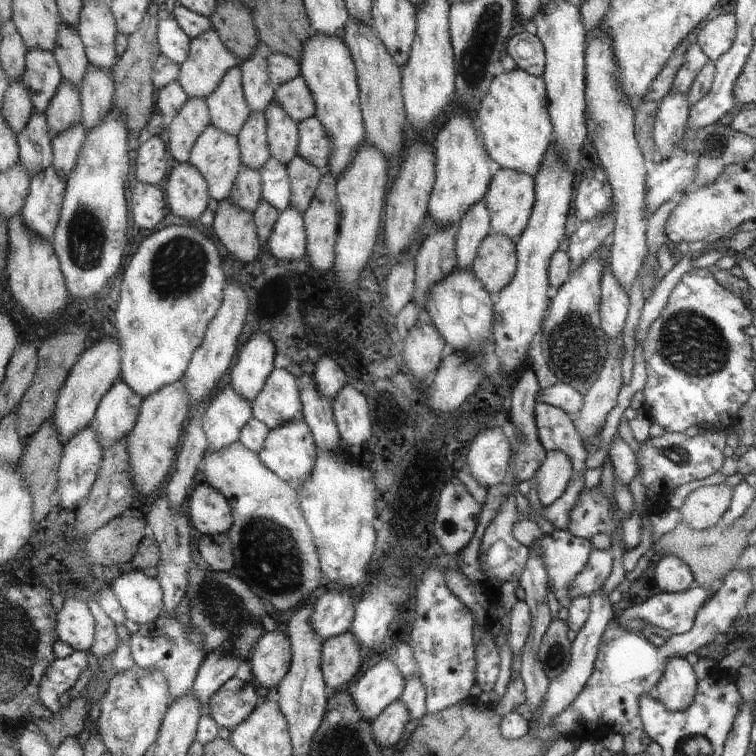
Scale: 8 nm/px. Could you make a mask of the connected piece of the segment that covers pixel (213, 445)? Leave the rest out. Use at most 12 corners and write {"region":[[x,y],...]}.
{"region":[[230,378],[214,392],[201,424],[208,451],[240,440],[252,402]]}

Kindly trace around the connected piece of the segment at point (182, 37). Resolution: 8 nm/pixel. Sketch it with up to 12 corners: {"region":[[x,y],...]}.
{"region":[[170,13],[159,21],[162,54],[179,66],[192,39]]}

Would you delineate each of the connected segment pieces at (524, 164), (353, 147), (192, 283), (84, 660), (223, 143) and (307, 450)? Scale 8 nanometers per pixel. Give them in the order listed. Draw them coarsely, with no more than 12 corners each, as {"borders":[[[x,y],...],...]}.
{"borders":[[[517,68],[474,115],[496,167],[536,176],[555,140],[548,85]],[[315,33],[302,75],[329,131],[327,170],[355,163],[366,140],[361,84],[348,44]],[[195,226],[143,239],[114,333],[144,400],[186,374],[223,306]],[[89,656],[56,659],[40,680],[40,702],[59,711],[59,695],[72,690]],[[211,124],[190,161],[219,203],[245,165],[238,137]],[[304,419],[270,429],[259,455],[283,480],[312,475],[318,448]]]}

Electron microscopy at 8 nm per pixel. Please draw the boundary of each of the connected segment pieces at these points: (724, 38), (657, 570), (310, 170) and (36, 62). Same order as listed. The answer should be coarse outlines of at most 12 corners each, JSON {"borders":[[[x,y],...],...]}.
{"borders":[[[719,14],[697,32],[700,51],[715,62],[731,46],[734,14]],[[669,554],[655,562],[655,585],[682,593],[695,583],[691,569]],[[300,154],[288,164],[292,204],[309,208],[324,170]],[[28,49],[22,83],[46,112],[63,81],[54,51]]]}

